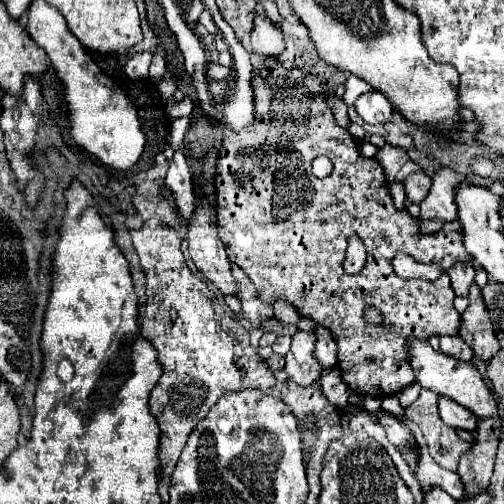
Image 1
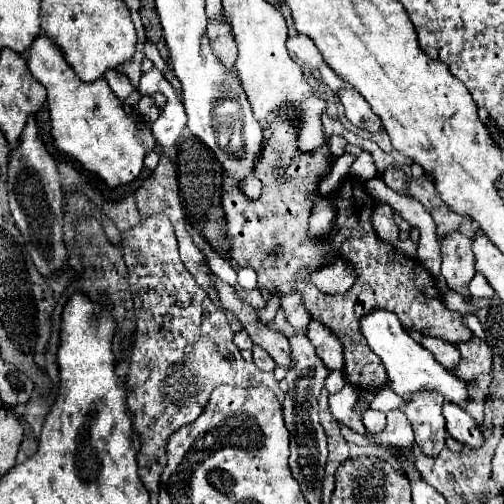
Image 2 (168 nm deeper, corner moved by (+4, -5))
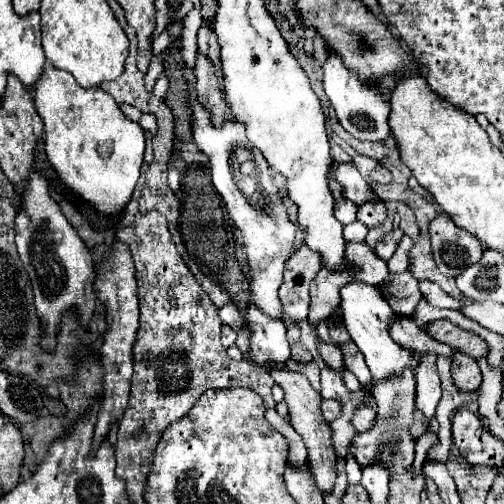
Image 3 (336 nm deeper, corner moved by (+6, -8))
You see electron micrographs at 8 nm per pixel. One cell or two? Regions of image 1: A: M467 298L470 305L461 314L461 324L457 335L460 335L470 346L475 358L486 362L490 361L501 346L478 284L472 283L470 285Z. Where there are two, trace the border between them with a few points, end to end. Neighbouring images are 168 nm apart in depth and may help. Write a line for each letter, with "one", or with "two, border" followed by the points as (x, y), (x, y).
A: one

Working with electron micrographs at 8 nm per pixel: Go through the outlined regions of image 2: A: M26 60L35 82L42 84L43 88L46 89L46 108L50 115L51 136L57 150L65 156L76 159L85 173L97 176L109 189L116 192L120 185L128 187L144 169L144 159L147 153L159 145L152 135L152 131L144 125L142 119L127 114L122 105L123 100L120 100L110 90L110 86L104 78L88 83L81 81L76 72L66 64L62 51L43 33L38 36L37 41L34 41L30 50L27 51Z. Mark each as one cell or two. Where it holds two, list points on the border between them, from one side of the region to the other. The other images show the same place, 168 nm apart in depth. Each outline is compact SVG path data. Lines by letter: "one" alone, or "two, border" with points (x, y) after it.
A: one

